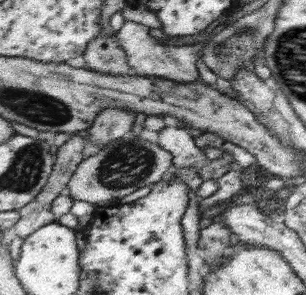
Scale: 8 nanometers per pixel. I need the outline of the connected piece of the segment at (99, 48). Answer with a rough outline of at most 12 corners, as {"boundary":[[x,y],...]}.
{"boundary":[[101,33],[83,56],[87,69],[134,74],[114,33]]}

